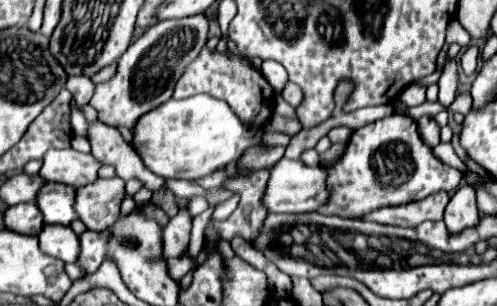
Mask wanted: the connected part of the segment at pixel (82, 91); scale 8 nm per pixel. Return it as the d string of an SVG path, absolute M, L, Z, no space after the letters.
M69 76L67 90L73 94L73 100L77 102L77 106L85 106L95 92L95 84L91 84L87 76Z

